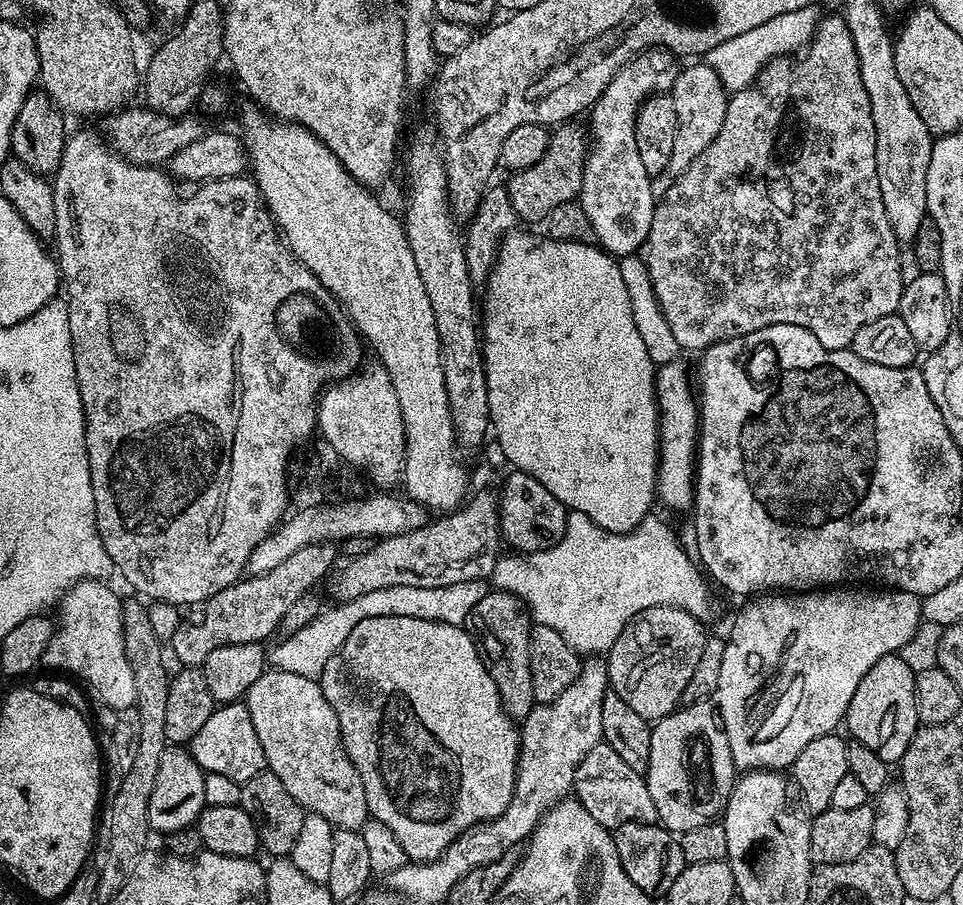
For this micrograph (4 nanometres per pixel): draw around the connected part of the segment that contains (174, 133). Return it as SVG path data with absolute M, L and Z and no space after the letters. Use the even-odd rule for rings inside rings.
M147 106L140 108L125 107L107 117L102 127L106 143L116 155L137 166L160 166L172 159L172 156L190 142L201 140L206 131L205 121L196 114L167 116L154 112Z

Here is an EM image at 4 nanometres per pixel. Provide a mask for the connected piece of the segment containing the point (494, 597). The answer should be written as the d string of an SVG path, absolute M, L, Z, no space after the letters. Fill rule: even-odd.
M490 590L484 595L482 602L474 606L470 617L470 631L482 662L496 684L530 685L530 630L533 623L527 606L509 592Z

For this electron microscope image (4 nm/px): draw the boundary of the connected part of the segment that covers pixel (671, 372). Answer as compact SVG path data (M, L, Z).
M679 359L670 362L669 364L659 365L656 373L656 405L660 408L660 464L656 468L656 495L659 503L664 503L666 507L673 508L674 511L680 512L683 510L691 509L692 497L694 495L694 473L696 471L696 454L698 451L698 404L694 399L694 392L688 389L688 372L681 365Z

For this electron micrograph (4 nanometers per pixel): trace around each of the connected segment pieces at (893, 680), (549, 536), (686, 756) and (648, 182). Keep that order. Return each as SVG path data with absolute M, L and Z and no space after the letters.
M899 654L878 658L866 670L862 682L858 682L858 690L854 690L854 698L850 698L846 728L847 724L847 735L862 742L862 746L870 746L888 765L895 765L906 754L906 746L910 746L921 723L916 709L916 673L902 662Z
M509 471L504 485L498 488L498 499L500 502L500 534L505 545L509 549L520 554L529 552L541 552L552 548L562 538L566 530L569 509L565 508L538 478L530 478L530 474Z
M711 699L684 704L652 724L646 779L658 821L673 834L694 830L694 826L706 826L723 813L732 793L732 785L738 779L738 769L730 754L730 742L720 722L719 711Z
M661 47L649 48L630 59L616 72L607 84L606 90L593 104L589 111L588 125L591 142L587 161L583 168L583 180L578 202L586 212L591 224L593 237L609 255L617 258L635 255L648 240L650 226L653 225L653 214L656 212L656 193L652 188L652 177L639 157L637 144L637 112L651 95L666 94L671 91L680 66L673 53Z

